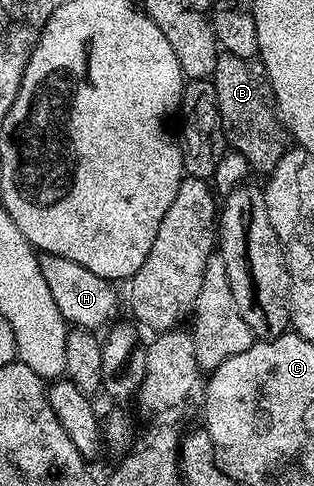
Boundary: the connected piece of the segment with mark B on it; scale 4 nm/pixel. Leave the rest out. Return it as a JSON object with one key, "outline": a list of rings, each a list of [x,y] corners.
{"outline":[[[226,53],[219,56],[212,80],[229,148],[239,153],[253,172],[255,169],[261,175],[270,174],[287,151],[288,130],[278,116],[270,92],[270,81],[266,78],[266,69],[261,60],[240,59]]]}

